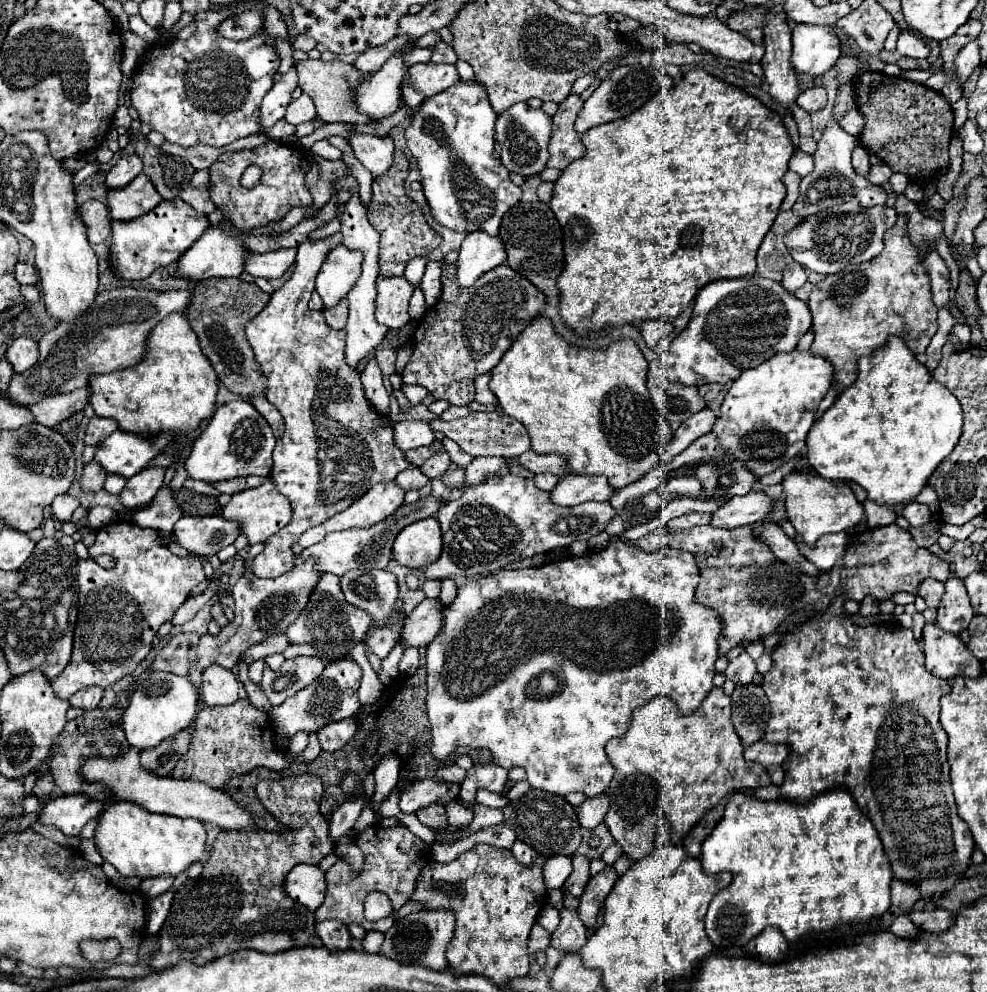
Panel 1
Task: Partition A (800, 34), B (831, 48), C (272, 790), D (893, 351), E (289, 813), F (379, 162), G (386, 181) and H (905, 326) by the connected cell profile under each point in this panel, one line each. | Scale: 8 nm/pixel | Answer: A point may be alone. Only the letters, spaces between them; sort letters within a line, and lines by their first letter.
A B
C E
D
F
G
H

